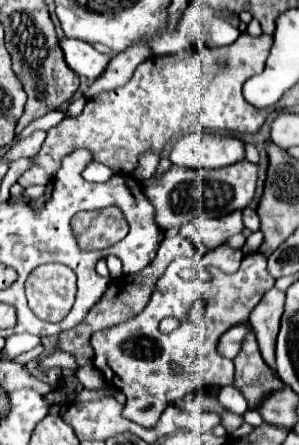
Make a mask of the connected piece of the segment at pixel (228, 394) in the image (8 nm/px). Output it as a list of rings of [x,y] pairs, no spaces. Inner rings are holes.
[[[223,387],[221,393],[219,393],[219,403],[227,409],[227,411],[233,411],[237,415],[243,415],[247,411],[247,401],[243,399],[243,395],[233,389],[233,387]]]

